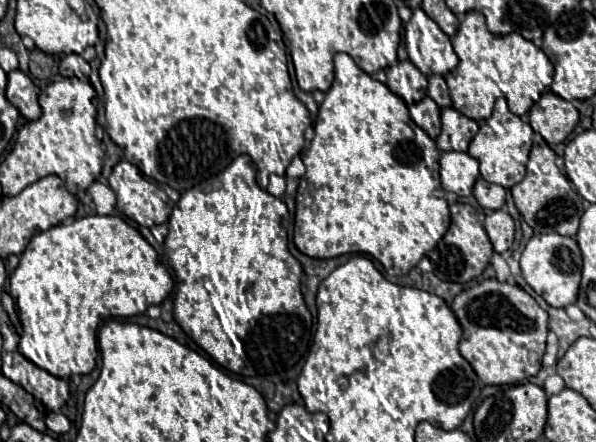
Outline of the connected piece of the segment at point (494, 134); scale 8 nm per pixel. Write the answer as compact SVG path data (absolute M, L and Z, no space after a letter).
M498 98L492 116L480 124L478 134L472 138L468 154L478 158L480 162L480 176L502 188L512 188L524 178L524 168L528 162L528 152L532 148L532 128L528 122L518 118L508 110L506 98Z

